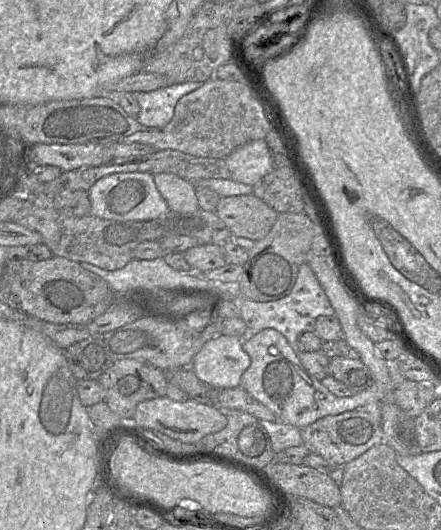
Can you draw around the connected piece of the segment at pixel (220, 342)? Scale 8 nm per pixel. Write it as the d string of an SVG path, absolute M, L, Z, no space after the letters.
M218 334L207 341L194 356L191 369L203 383L212 389L229 389L240 386L241 376L250 366L250 356L242 347L242 338L233 335Z

